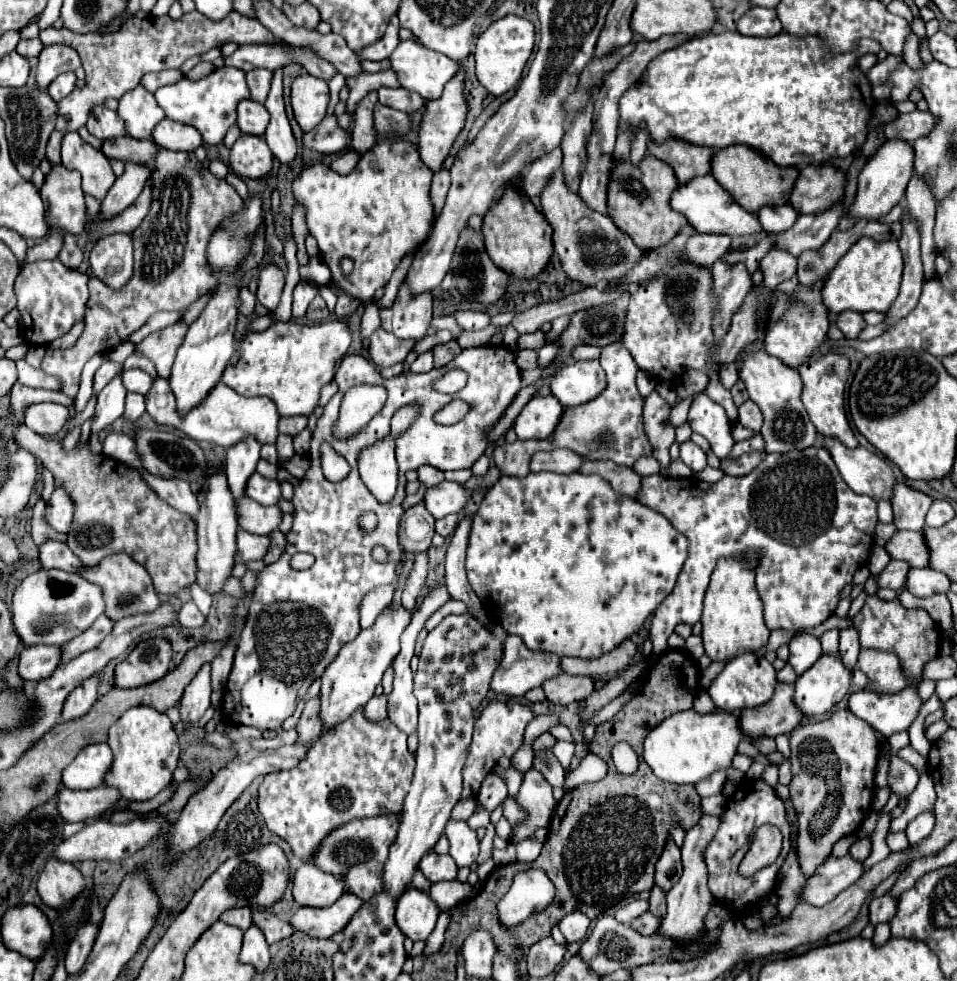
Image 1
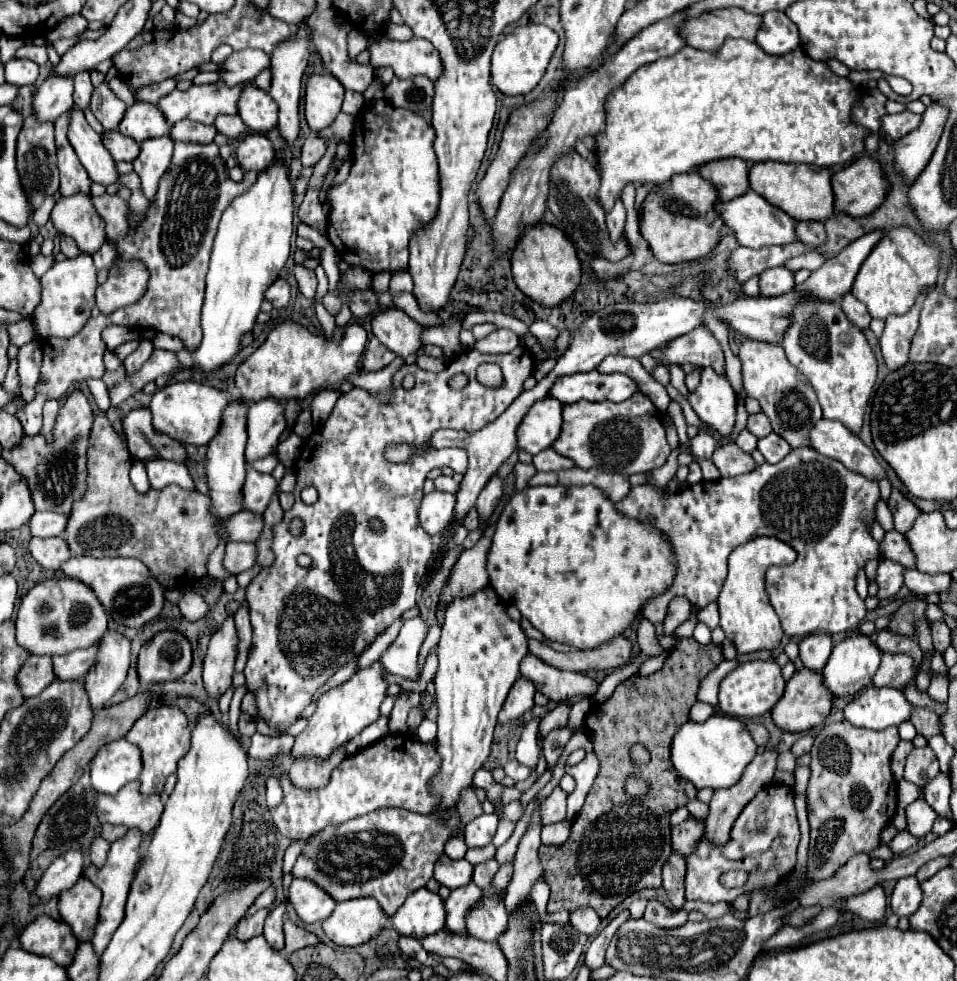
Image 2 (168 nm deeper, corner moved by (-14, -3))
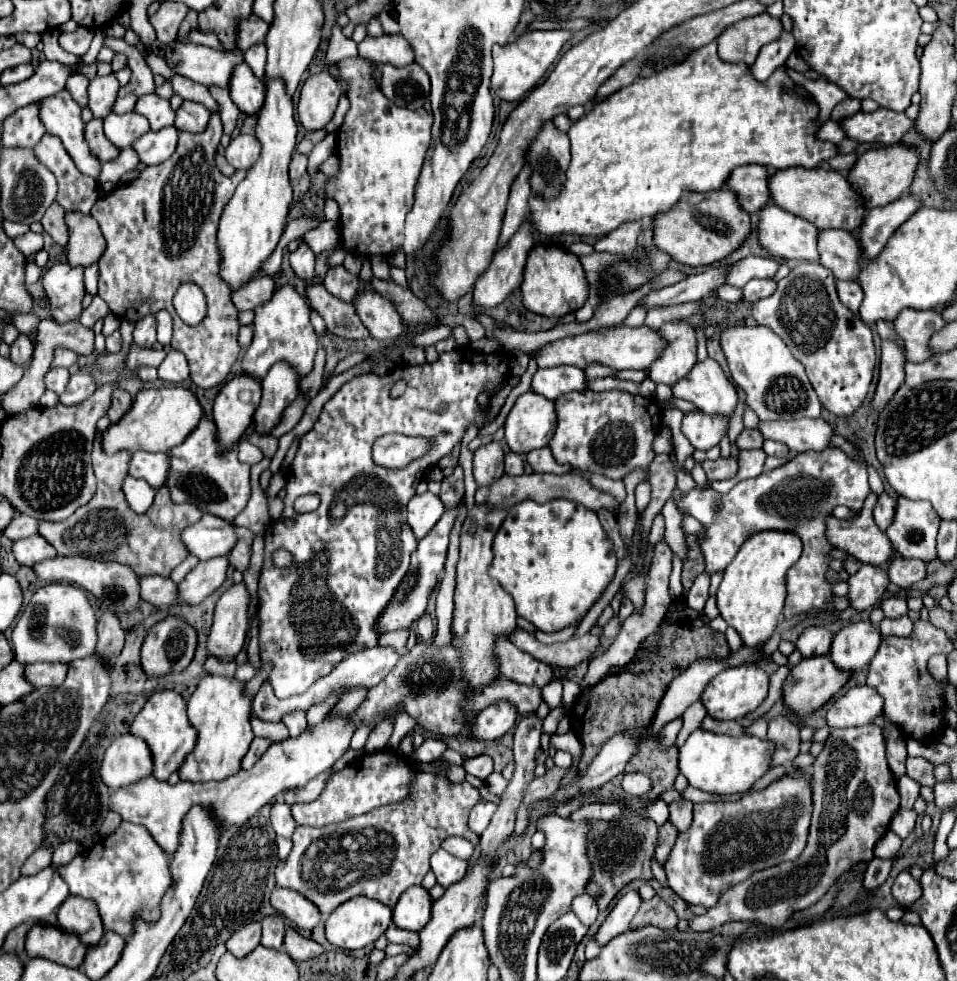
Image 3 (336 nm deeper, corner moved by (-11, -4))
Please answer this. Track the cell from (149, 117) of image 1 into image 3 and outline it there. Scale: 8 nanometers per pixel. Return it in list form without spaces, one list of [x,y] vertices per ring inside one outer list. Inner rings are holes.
[[[137,111],[123,113],[123,115],[111,113],[105,119],[105,135],[119,149],[129,147],[129,143],[133,143],[133,139],[137,139],[139,135],[143,135],[147,131],[149,131],[149,121]]]

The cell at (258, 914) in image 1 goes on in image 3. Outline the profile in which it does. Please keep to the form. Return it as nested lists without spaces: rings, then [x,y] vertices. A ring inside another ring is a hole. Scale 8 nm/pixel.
[[[289,927],[285,931],[285,943],[283,945],[285,945],[285,951],[289,953],[289,957],[293,961],[297,961],[297,963],[313,959],[313,957],[317,957],[317,955],[323,953],[323,947],[319,943],[301,937],[293,927]]]

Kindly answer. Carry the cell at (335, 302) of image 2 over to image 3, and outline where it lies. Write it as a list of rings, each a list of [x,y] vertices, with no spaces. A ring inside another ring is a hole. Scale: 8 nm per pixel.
[[[319,283],[307,285],[307,297],[311,301],[311,307],[319,311],[319,315],[325,319],[329,333],[335,333],[347,339],[367,339],[369,337],[367,327],[361,323],[351,303],[331,297],[329,291],[325,291],[325,287]]]

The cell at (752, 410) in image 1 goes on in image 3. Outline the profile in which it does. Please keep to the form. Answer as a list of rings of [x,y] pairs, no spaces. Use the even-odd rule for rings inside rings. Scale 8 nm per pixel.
[[[757,427],[755,429],[743,429],[741,435],[737,437],[739,449],[759,449],[761,445],[763,445],[763,435]]]

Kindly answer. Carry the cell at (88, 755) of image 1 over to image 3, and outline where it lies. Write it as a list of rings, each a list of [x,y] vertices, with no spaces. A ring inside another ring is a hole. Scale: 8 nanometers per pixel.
[[[127,733],[117,737],[107,747],[99,767],[99,775],[109,789],[119,789],[151,775],[151,769],[153,761],[149,755],[149,747],[145,747],[143,739]]]

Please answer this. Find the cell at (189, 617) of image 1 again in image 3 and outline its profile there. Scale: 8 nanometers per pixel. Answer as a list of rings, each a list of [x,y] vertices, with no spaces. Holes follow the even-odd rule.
[[[141,577],[141,599],[149,601],[157,609],[165,609],[171,605],[185,605],[179,601],[177,583],[165,577]]]

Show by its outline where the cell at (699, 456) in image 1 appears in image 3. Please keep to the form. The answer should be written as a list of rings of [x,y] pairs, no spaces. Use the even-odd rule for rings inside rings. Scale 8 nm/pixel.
[[[695,411],[683,417],[681,431],[695,449],[707,451],[709,447],[719,445],[719,439],[727,433],[727,423],[729,419],[717,419],[713,415],[705,415],[703,411]]]

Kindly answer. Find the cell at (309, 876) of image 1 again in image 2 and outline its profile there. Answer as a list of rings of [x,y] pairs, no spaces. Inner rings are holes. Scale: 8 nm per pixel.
[[[294,878],[288,890],[288,902],[294,906],[302,922],[324,922],[336,908],[336,902],[314,882]]]

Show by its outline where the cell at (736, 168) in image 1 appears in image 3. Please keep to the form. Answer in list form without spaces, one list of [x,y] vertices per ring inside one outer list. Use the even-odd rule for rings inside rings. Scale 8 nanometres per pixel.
[[[823,167],[781,169],[769,177],[769,193],[771,193],[771,201],[777,207],[781,207],[801,219],[811,221],[817,229],[853,231],[853,229],[859,229],[863,223],[863,201],[861,201],[861,197],[855,195],[847,177],[843,177],[839,171],[831,171],[831,169],[823,169]],[[849,209],[853,215],[851,221],[849,221]],[[859,213],[861,213],[861,217],[857,217]]]

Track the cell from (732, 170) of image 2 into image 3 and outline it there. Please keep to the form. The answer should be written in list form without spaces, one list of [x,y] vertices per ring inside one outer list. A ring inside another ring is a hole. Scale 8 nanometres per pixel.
[[[737,167],[731,171],[725,187],[737,195],[737,203],[741,209],[755,217],[755,213],[769,201],[767,189],[767,169],[765,167]]]

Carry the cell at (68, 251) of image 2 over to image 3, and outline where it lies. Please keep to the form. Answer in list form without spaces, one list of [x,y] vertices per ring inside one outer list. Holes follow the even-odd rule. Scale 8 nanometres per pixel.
[[[53,201],[51,207],[45,211],[41,223],[43,223],[45,231],[53,237],[55,243],[59,243],[61,247],[67,247],[67,225],[65,225],[63,213],[65,211],[59,207],[59,203]]]

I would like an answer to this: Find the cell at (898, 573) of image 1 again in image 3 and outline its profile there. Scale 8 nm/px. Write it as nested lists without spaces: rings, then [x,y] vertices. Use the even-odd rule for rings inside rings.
[[[863,565],[855,575],[849,577],[847,597],[851,599],[851,605],[857,607],[859,611],[873,609],[881,601],[887,585],[889,585],[889,577],[885,569],[875,565]]]

